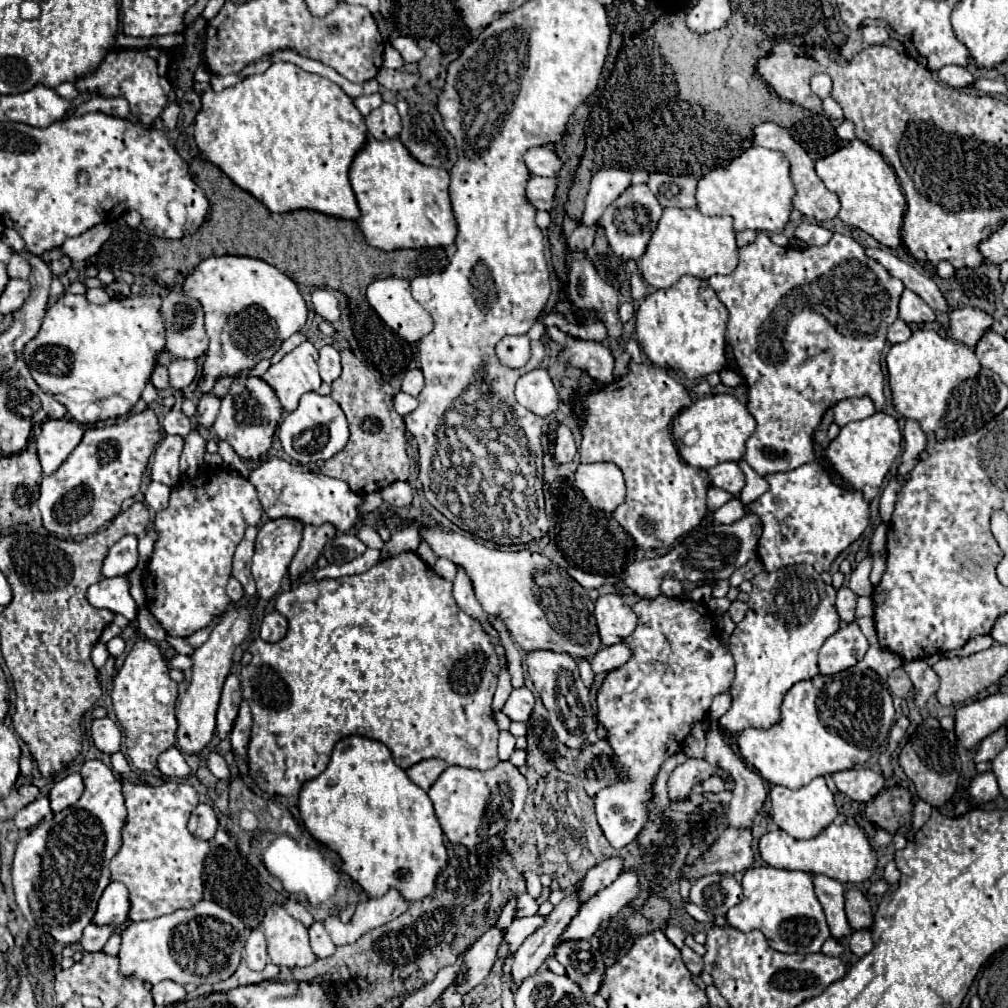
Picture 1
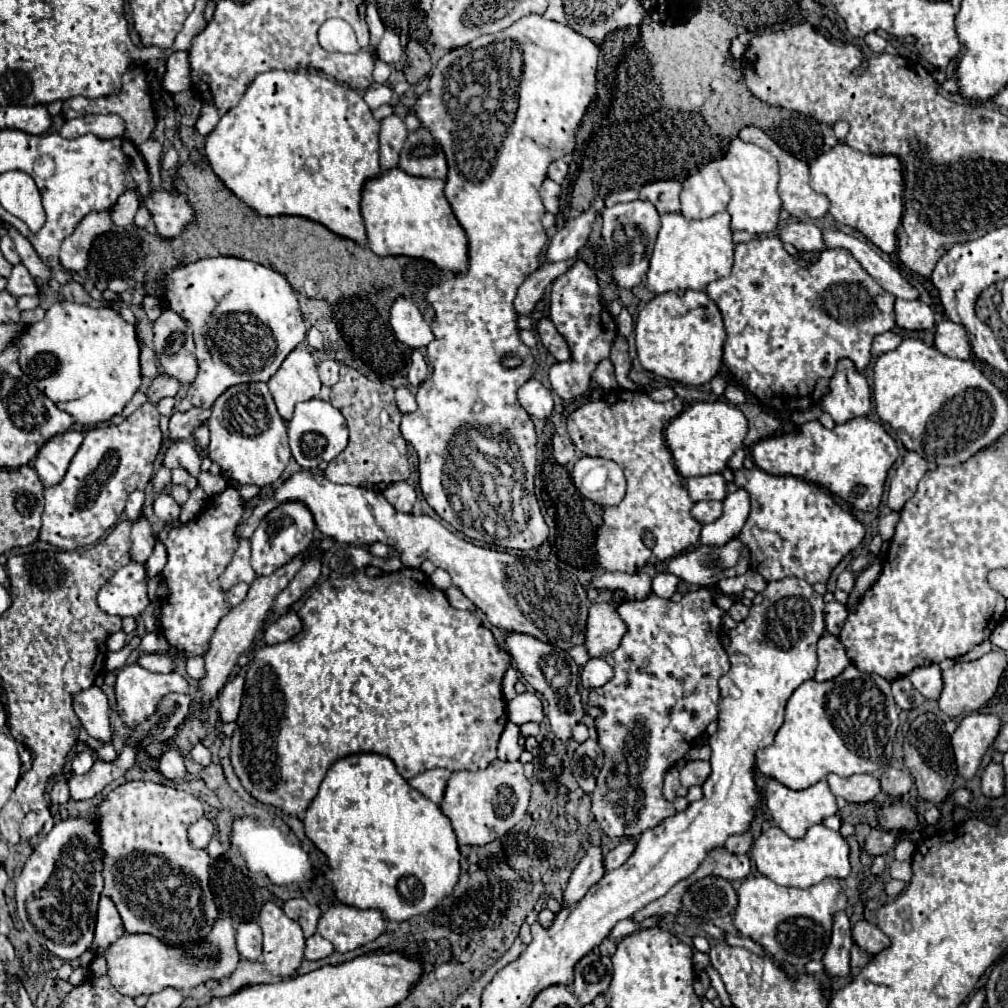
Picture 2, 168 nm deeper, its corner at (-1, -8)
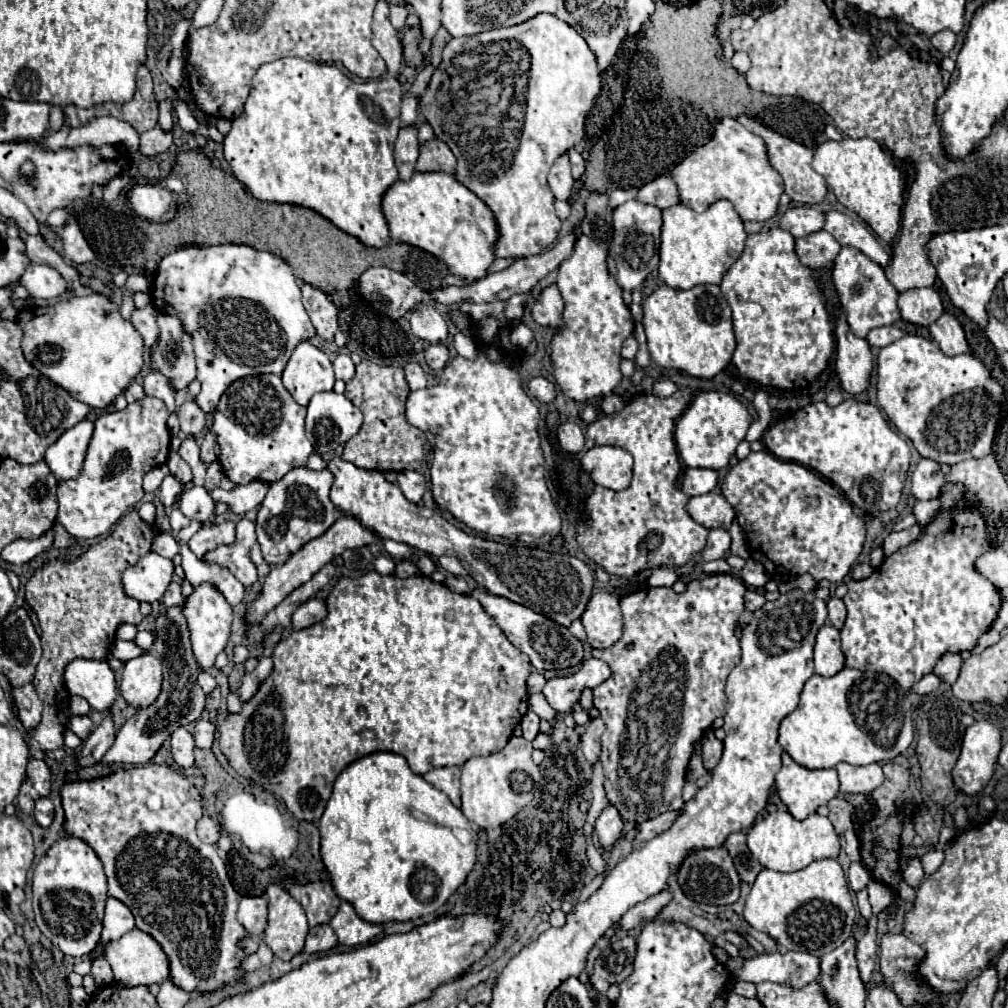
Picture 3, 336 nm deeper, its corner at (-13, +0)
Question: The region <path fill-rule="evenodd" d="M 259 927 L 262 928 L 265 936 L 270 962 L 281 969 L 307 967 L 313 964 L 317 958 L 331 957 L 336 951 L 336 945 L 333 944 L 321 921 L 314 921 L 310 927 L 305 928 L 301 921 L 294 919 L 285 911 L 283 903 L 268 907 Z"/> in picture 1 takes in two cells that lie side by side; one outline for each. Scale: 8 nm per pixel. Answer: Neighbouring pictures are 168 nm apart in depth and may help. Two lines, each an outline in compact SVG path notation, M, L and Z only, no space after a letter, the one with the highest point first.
M283 903L268 907L259 927L265 936L270 962L281 969L307 967L317 960L310 947L308 928L291 917Z
M314 921L308 927L310 947L316 957L323 959L324 957L331 957L336 951L336 945L325 930L321 921Z

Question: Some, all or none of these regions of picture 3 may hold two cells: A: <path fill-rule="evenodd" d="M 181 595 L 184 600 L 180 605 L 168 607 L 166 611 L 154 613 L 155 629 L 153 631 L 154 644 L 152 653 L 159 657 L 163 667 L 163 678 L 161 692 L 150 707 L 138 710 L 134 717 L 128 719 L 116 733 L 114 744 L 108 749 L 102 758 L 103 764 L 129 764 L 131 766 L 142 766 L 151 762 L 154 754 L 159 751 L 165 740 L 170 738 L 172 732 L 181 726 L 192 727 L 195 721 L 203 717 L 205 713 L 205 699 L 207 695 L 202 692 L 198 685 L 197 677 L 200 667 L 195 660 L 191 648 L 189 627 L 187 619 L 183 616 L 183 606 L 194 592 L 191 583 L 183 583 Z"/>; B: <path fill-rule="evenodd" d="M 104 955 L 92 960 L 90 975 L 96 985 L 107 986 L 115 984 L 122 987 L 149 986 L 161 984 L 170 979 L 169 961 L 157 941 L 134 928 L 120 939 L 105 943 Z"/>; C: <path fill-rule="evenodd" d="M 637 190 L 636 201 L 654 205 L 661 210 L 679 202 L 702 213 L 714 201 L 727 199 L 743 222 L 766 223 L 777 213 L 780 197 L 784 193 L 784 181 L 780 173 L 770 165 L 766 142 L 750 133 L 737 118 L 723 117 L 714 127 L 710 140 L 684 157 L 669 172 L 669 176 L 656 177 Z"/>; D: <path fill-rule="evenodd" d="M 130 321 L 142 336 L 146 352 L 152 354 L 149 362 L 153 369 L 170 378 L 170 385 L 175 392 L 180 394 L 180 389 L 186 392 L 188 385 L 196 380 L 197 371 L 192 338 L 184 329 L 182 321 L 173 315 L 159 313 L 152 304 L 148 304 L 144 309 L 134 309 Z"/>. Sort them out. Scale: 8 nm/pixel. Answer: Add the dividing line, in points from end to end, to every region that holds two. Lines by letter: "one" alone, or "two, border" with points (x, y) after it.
A: one
B: two, border (103, 955), (111, 969), (115, 983)
C: two, border (670, 176), (676, 187), (679, 201)
D: two, border (159, 313), (156, 317), (157, 340), (149, 351)

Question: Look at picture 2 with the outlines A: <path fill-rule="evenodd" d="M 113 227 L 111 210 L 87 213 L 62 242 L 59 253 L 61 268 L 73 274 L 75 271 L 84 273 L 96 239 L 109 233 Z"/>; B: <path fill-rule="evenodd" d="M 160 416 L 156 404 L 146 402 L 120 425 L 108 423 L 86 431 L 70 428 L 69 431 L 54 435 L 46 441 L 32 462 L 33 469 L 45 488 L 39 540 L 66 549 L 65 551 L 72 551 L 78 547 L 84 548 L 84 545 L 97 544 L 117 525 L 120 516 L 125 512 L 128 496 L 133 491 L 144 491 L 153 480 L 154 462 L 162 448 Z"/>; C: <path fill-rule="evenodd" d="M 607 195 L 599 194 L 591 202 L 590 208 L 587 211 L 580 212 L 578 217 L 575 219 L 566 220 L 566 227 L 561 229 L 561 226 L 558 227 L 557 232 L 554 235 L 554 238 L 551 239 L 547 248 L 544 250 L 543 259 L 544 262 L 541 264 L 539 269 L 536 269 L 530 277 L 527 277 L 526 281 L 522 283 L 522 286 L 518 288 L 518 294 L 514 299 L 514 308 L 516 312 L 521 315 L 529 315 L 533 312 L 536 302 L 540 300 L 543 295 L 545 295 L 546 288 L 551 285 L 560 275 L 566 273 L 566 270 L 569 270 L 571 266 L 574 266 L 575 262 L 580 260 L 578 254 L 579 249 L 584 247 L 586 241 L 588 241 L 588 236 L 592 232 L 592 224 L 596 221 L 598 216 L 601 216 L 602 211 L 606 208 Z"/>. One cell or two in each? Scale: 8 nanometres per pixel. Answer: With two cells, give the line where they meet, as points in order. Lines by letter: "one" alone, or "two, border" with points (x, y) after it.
A: one
B: two, border (84, 431), (83, 440), (69, 462), (62, 478), (55, 484), (44, 487)
C: two, border (577, 255), (564, 260), (544, 261)

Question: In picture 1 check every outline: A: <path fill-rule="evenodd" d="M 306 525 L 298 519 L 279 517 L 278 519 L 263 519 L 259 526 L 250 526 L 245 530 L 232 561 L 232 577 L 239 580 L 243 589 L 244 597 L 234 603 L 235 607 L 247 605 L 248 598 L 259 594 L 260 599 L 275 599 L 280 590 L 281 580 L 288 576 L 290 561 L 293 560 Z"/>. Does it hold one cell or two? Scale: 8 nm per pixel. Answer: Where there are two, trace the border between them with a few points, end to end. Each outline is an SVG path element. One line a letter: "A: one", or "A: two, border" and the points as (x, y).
A: two, border (258, 526), (249, 562), (256, 593)

